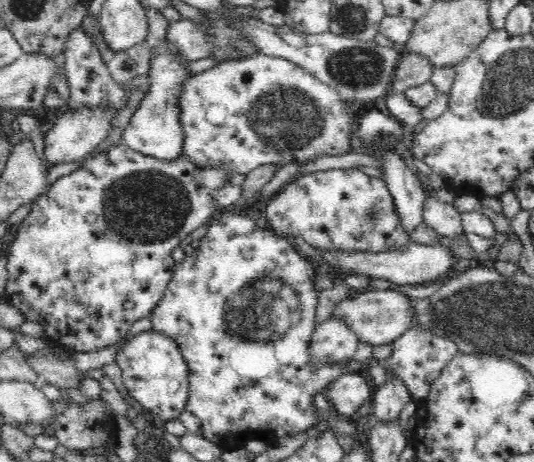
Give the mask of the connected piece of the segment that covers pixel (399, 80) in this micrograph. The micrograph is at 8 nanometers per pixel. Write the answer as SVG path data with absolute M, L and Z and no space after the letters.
M411 53L398 61L393 83L388 95L404 95L412 87L422 87L432 81L435 67L419 53Z

